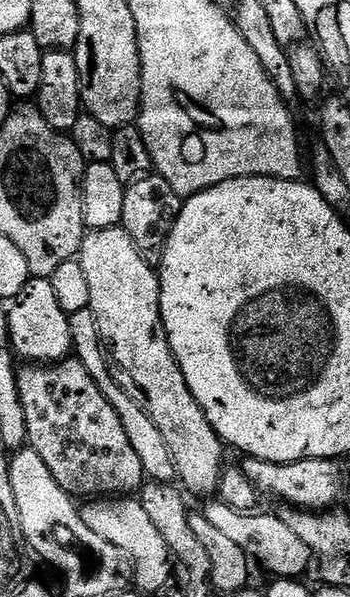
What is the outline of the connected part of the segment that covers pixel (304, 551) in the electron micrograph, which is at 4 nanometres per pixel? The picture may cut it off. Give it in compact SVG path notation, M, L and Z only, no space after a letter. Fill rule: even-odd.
M207 501L204 507L201 507L201 513L207 518L217 530L227 538L231 539L240 549L247 554L247 558L259 563L268 571L268 576L278 577L280 579L293 579L302 576L302 571L307 566L312 566L313 556L309 545L285 525L285 521L278 514L263 515L264 513L248 513L229 509L229 505L218 501Z

